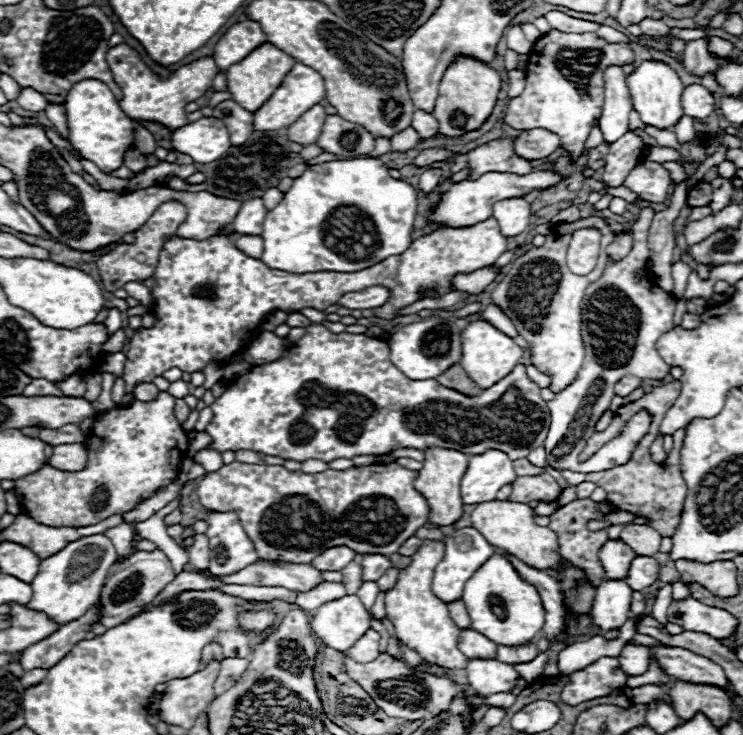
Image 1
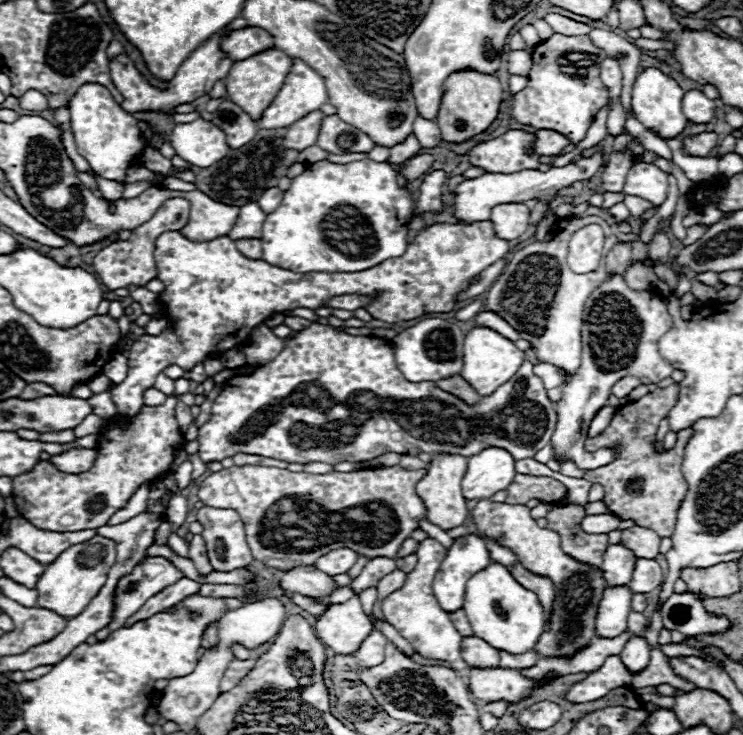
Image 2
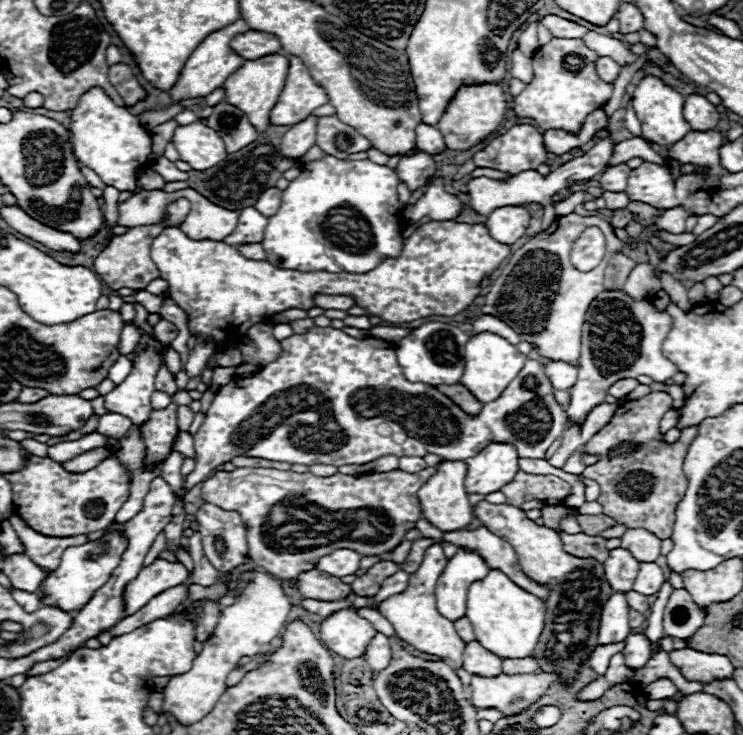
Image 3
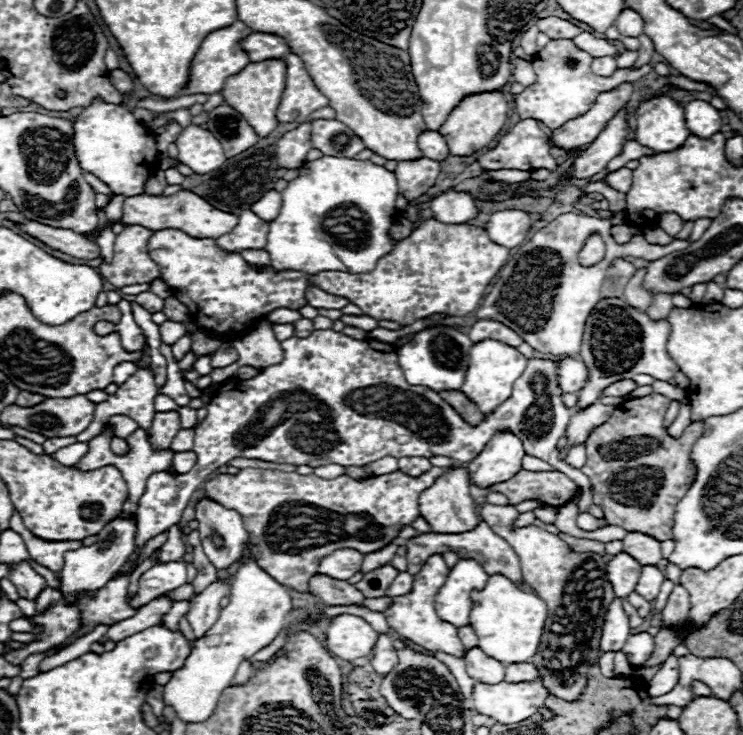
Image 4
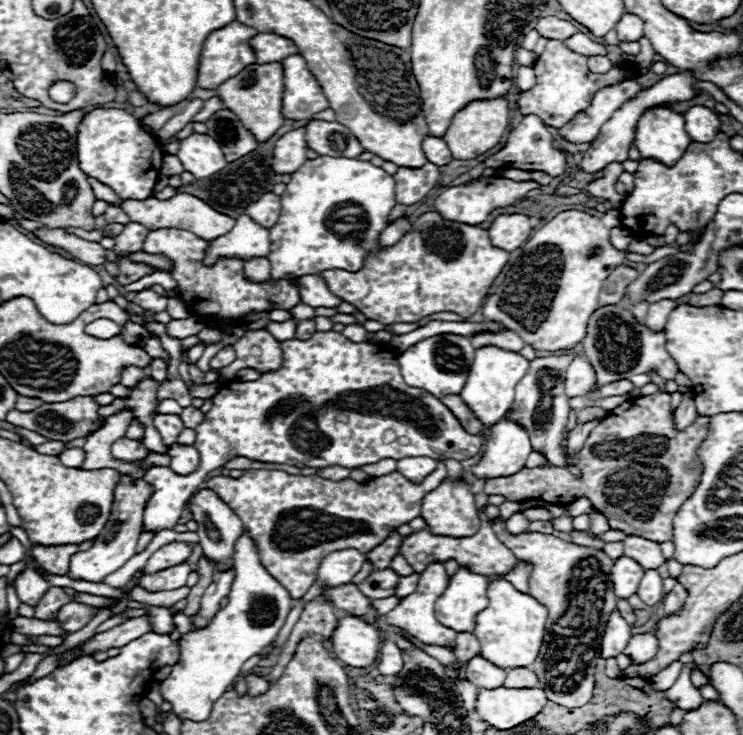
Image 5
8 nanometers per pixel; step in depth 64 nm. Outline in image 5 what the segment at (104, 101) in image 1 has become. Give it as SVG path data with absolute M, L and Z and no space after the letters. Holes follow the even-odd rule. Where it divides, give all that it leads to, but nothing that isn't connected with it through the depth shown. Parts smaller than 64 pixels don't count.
M94 108L84 114L78 124L76 154L80 170L110 186L122 200L150 198L164 158L160 142L156 144L156 138L140 126L140 120L120 108Z

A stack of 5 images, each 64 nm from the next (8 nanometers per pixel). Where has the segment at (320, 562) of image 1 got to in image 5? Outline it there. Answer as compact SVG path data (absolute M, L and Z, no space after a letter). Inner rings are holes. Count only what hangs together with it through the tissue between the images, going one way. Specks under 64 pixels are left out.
M343 549L328 554L320 568L318 568L318 580L314 582L314 586L310 588L310 592L302 598L302 600L314 600L316 596L322 594L322 584L348 584L356 572L360 572L362 564L366 562L364 554L360 554L355 549ZM320 590L320 592L318 592Z

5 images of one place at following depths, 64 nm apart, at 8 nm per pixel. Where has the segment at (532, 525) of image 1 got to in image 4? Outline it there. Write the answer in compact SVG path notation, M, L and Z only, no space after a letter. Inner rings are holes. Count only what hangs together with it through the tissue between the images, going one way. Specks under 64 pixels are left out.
M484 502L480 508L480 518L492 528L492 532L512 544L514 552L520 558L526 584L548 604L544 636L540 640L536 656L532 658L532 664L538 666L542 682L550 694L562 700L576 700L586 686L586 670L596 662L600 652L604 614L608 610L608 604L616 598L612 584L606 578L608 558L596 556L592 552L574 554L556 534L550 534L532 524L524 528L514 528L514 520L518 518L518 514L520 512L510 504L494 506ZM554 662L576 662L576 670L548 668L548 664L552 666Z

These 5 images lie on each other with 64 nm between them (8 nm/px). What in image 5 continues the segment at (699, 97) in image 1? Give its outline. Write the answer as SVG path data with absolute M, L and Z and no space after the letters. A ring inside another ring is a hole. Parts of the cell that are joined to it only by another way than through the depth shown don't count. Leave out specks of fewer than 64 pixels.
M692 106L686 114L686 132L696 142L712 142L720 132L718 114L706 106Z

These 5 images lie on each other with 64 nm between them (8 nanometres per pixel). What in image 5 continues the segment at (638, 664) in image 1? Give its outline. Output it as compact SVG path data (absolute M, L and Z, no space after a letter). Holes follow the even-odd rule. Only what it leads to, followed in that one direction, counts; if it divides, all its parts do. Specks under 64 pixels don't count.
M636 634L628 640L624 654L630 656L632 664L644 664L656 656L656 650L658 650L658 640L654 634Z

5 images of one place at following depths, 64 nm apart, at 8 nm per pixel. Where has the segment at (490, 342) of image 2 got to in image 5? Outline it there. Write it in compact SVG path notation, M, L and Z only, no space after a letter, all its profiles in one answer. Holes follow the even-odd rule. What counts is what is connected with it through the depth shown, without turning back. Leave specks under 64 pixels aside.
M484 346L476 350L472 368L468 372L468 384L464 384L460 396L470 410L480 418L484 426L496 424L514 402L514 388L528 370L528 360L518 352L508 352L498 346Z

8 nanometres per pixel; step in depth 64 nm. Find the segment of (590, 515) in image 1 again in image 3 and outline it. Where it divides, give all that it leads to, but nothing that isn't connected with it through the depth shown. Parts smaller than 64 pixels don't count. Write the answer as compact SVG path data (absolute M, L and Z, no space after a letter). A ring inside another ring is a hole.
M544 506L542 508L542 520L544 520L544 526L548 528L554 528L554 530L560 530L560 520L568 514L568 508L566 506ZM560 532L562 536L562 544L564 550L572 556L580 556L580 558L594 558L600 564L608 558L608 548L606 548L606 540L600 536L588 536L584 532L578 534L566 534Z

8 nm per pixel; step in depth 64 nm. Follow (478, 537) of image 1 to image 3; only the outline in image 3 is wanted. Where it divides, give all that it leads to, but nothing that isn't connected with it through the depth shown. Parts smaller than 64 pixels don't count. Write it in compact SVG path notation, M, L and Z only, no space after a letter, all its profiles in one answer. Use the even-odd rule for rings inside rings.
M458 548L458 552L448 560L440 584L436 584L436 606L440 614L448 620L458 620L466 614L466 594L468 586L488 574L488 564L474 550Z

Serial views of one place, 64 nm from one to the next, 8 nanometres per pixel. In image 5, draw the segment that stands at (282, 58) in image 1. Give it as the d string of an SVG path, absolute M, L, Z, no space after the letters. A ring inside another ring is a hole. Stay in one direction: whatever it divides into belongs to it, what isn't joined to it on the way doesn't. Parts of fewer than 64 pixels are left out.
M280 62L252 64L244 68L240 74L228 78L218 88L218 98L224 102L224 108L230 108L242 120L242 124L256 136L258 142L268 140L284 124L284 118L280 114L282 92L284 92L282 76L284 76L284 70Z

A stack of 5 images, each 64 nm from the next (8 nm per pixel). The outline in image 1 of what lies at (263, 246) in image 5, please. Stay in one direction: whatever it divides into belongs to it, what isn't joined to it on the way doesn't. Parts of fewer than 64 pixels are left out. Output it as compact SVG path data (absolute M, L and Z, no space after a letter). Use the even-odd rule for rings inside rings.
M252 198L242 202L240 212L236 214L236 220L232 222L232 230L236 234L246 234L246 236L260 236L264 228L264 218L266 218L266 208L262 204L262 198Z

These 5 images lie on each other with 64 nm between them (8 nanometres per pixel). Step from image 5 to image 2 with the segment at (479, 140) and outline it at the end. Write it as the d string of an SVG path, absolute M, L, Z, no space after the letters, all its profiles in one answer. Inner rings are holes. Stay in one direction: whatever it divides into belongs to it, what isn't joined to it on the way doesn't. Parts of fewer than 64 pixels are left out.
M460 70L448 76L442 88L442 104L438 108L438 128L448 142L464 142L474 134L486 130L498 114L502 102L502 84L494 74L482 74L476 70Z

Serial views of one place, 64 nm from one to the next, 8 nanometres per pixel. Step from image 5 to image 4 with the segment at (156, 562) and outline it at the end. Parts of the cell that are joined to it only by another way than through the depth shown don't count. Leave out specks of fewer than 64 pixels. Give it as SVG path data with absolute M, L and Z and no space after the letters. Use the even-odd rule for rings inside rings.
M180 524L168 528L168 540L164 542L158 562L176 562L182 560L186 554L186 544L184 544L184 534L180 532Z

